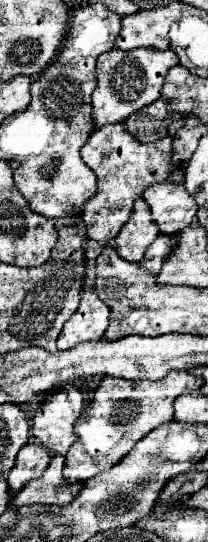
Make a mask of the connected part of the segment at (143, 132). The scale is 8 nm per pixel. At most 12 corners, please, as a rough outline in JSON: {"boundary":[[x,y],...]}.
{"boundary":[[167,98],[125,122],[139,142],[159,142],[187,114],[167,112]]}

